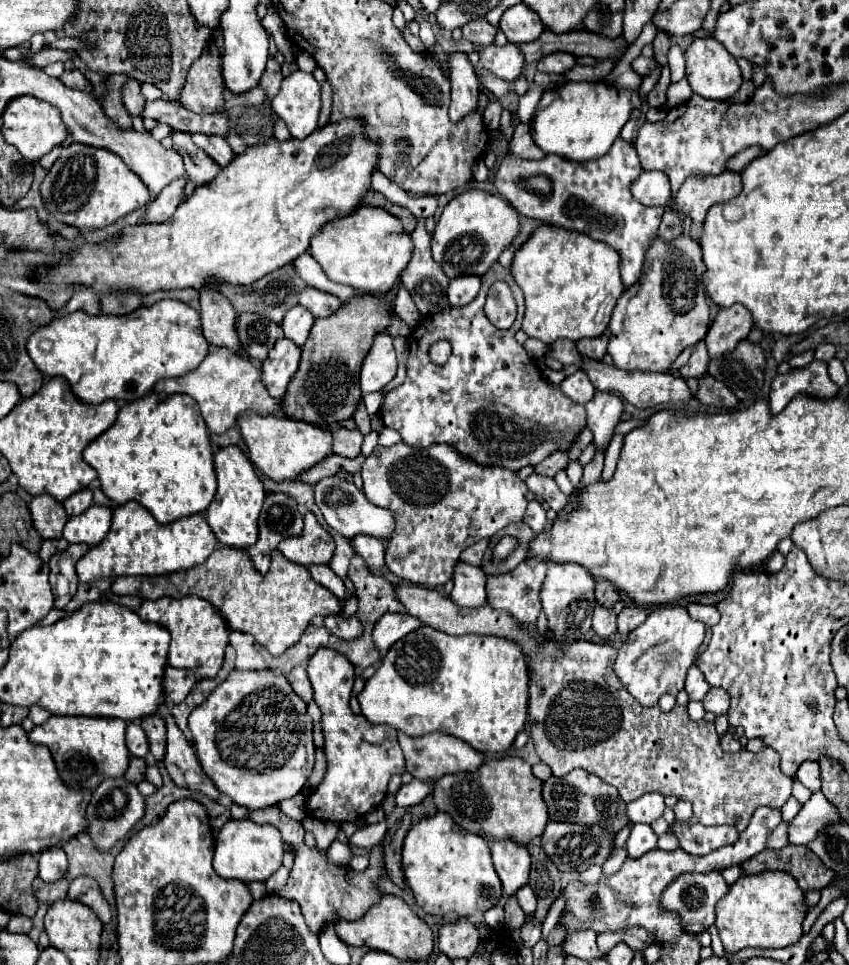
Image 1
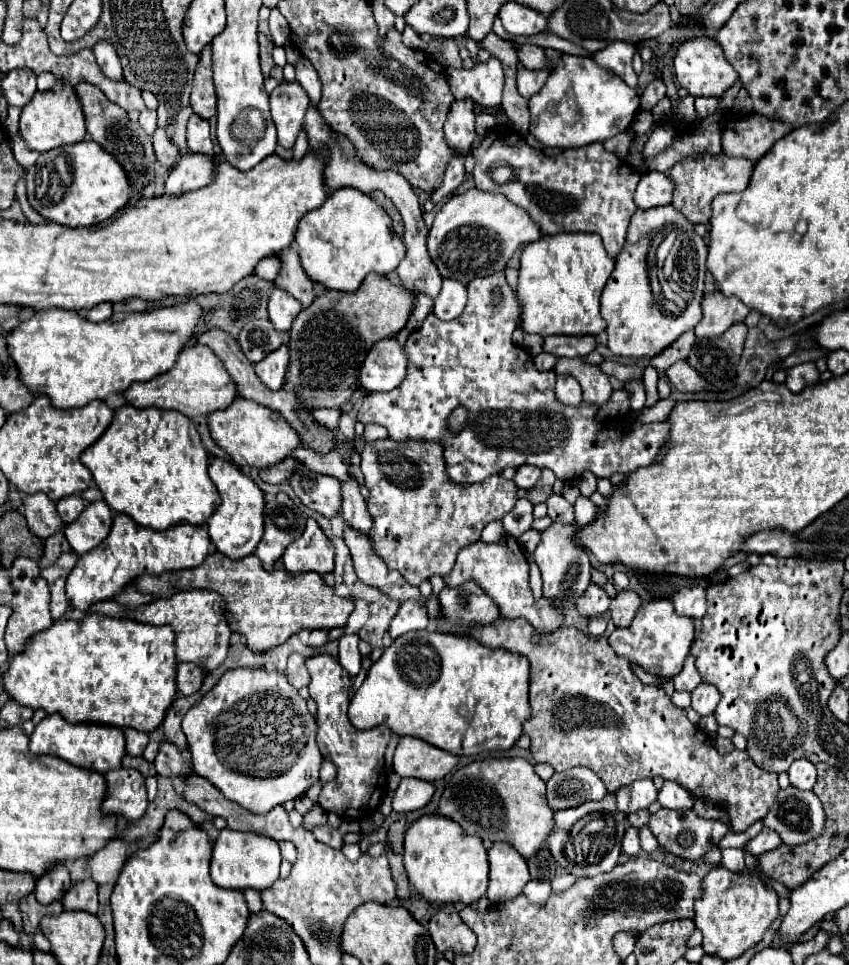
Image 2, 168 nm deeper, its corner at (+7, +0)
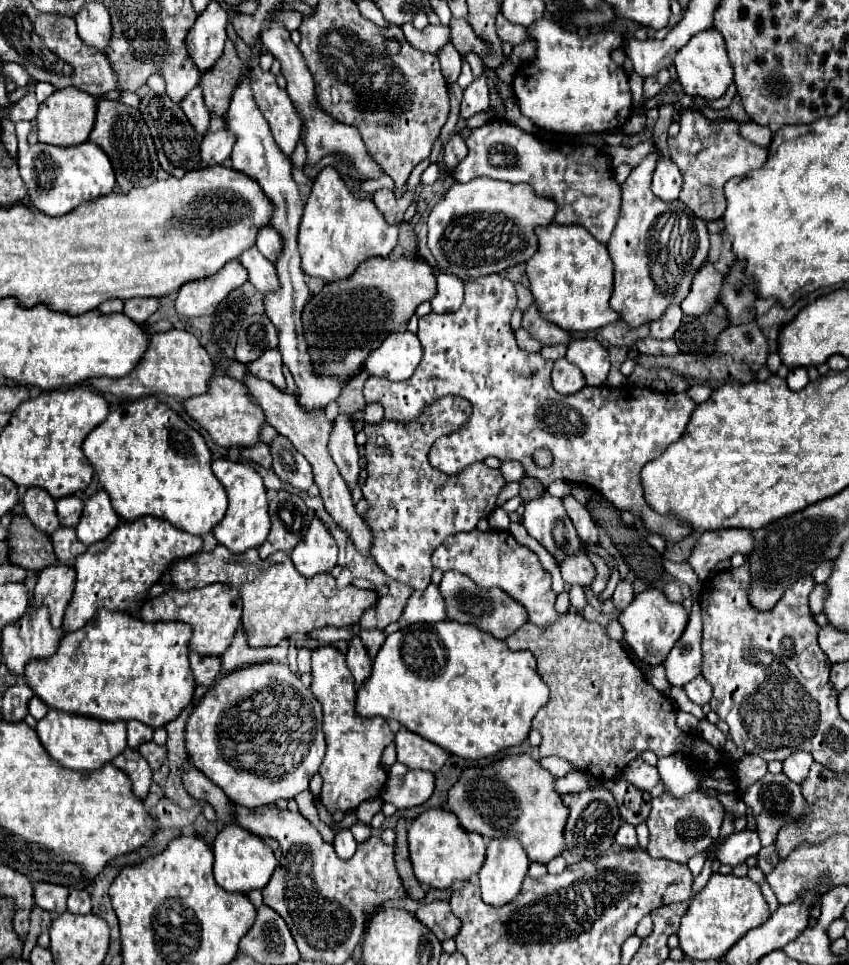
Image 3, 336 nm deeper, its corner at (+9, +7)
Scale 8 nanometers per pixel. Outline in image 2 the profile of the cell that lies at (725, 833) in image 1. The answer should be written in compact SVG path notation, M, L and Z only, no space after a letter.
M660 809L650 817L648 829L654 833L658 839L660 849L686 859L686 861L698 861L702 859L710 849L718 845L718 841L728 833L728 825L716 819L704 819L696 815L692 809L682 809L682 811L670 811L670 809Z

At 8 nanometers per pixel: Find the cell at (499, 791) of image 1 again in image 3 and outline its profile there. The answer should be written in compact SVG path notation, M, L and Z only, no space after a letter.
M528 754L506 756L484 768L464 768L458 782L448 790L446 806L458 816L462 828L478 832L484 838L512 836L522 842L530 862L550 862L562 854L562 826L568 810L560 794L554 792L554 776L546 772Z

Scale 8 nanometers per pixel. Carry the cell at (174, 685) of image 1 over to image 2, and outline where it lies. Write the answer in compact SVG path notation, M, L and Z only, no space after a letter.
M180 663L178 665L178 695L192 695L200 689L206 671L196 663Z

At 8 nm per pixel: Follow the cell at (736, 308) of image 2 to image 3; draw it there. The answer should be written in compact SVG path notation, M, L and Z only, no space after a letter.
M706 262L698 274L694 276L690 294L686 296L686 300L682 302L682 312L688 316L702 316L708 314L714 304L720 302L720 292L724 286L724 274L716 272L714 266L710 262Z

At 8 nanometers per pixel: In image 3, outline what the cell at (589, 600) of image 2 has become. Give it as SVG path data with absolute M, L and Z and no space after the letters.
M582 550L582 554L578 554L578 558L568 558L564 564L562 564L562 578L566 584L578 584L582 588L588 588L594 578L596 578L596 570L592 566L592 562L588 560L586 552Z

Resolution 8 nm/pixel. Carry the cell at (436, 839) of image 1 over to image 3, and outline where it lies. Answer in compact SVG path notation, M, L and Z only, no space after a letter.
M430 808L422 812L412 826L408 828L408 844L410 844L410 860L414 874L420 884L428 888L452 888L458 882L468 882L474 878L482 864L486 854L486 842L480 834L466 832L456 814L446 808Z

